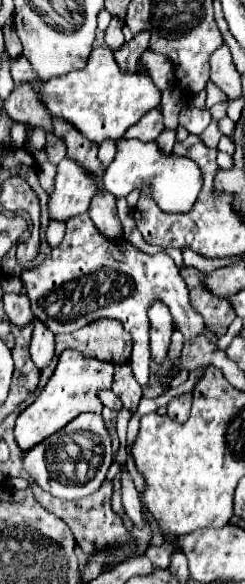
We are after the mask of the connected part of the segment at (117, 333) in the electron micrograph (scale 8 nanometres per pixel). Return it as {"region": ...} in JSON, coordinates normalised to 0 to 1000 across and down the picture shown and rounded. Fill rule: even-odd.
{"region":[[[420,546],[347,557],[306,570],[224,577],[224,604],[249,608],[265,594],[314,598],[339,608],[412,618],[518,622],[535,611],[543,587],[535,587],[535,574],[510,567],[502,557],[486,557],[486,550]]]}

